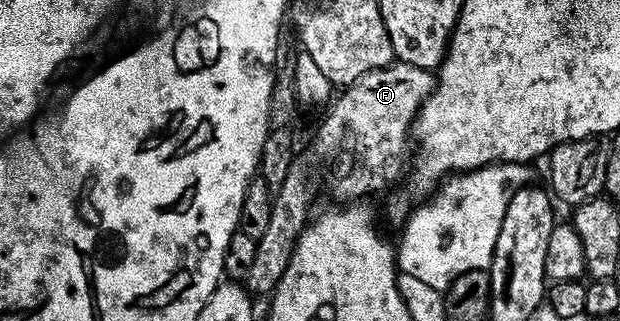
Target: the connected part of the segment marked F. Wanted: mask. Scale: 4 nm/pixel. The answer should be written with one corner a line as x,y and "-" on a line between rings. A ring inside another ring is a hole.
395,60
384,68
364,72
364,76
345,87
339,93
342,95
338,94
329,103
330,111
323,116
310,147
295,157
283,188
274,196
272,216
264,236
256,239
256,257
244,279
251,295
269,296
276,284
280,284
280,276
284,276
284,268
288,268
288,260
292,260
294,245
311,221
310,209
321,190
339,198
339,203
350,204
365,199
362,198
365,194
384,189
389,182
396,181
401,172
403,175
412,146
414,117
434,90
435,81
431,71
-
354,134
374,134
375,142
370,138
357,138

